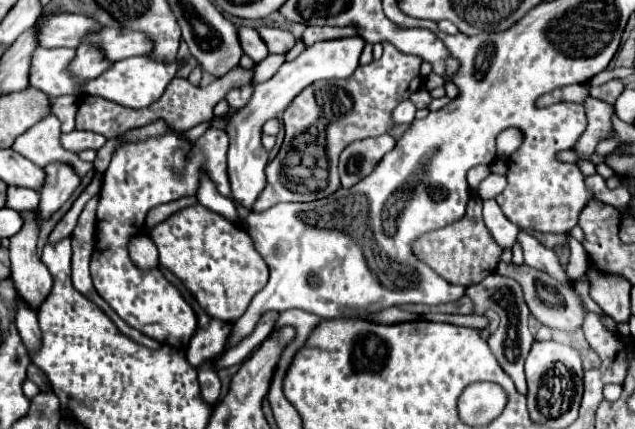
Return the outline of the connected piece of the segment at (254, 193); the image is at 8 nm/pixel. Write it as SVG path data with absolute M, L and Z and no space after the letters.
M355 36L355 38L339 38L339 40L323 40L315 42L313 46L307 46L295 60L285 62L273 78L269 78L263 84L255 84L251 100L247 106L231 112L225 122L227 122L227 134L229 134L229 182L231 182L231 196L247 206L251 210L253 202L257 200L259 192L265 188L265 166L267 166L267 150L261 144L261 134L263 134L263 124L269 118L275 118L281 114L289 102L309 84L315 80L331 80L331 78L349 78L355 68L359 66L359 56L363 52L365 42Z

